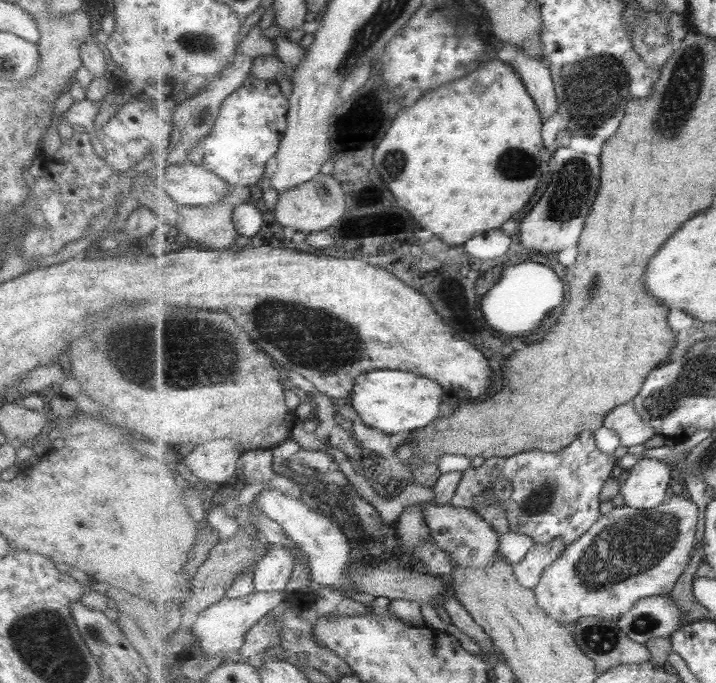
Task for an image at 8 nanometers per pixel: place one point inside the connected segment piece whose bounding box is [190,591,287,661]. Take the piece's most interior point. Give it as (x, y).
(221, 629)

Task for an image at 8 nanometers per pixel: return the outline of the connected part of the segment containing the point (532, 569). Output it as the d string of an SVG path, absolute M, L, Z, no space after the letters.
M563 537L550 540L550 543L535 543L526 557L514 564L518 581L530 589L537 587L546 568L559 560L567 547Z

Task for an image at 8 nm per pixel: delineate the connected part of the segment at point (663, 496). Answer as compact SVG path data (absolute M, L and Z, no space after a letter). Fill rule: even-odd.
M644 458L629 470L629 476L619 488L619 493L625 498L625 506L649 510L669 500L672 483L669 462Z

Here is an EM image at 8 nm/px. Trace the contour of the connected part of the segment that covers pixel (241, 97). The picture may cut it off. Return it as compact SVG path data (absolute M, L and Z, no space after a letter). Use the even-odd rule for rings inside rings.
M250 76L222 104L213 130L190 150L189 162L204 166L230 185L257 184L267 168L267 162L277 155L288 127L290 101L285 99L272 81Z

